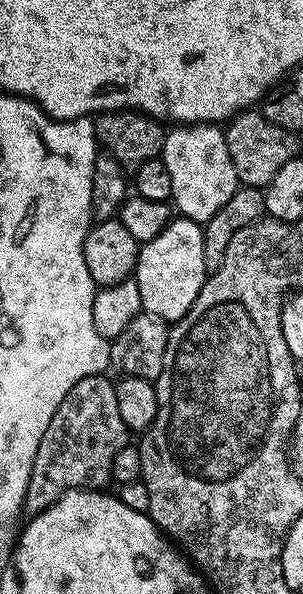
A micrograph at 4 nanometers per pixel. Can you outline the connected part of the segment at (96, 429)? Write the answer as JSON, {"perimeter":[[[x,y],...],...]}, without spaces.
{"perimeter":[[[106,375],[81,378],[57,406],[57,414],[45,426],[37,446],[31,481],[27,487],[25,508],[28,513],[44,512],[66,492],[103,490],[115,472],[115,459],[122,448],[128,447],[129,433],[117,410],[114,383]]]}

